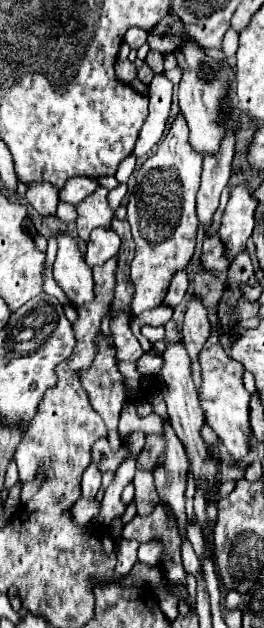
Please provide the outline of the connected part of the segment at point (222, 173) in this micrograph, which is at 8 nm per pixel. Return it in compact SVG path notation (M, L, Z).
M230 136L228 140L224 140L224 144L220 146L220 152L216 156L204 158L202 184L196 192L196 216L198 216L200 226L204 228L204 234L208 234L208 228L212 226L212 216L218 210L220 192L228 184L228 178L230 178L234 142L236 142L236 138Z

